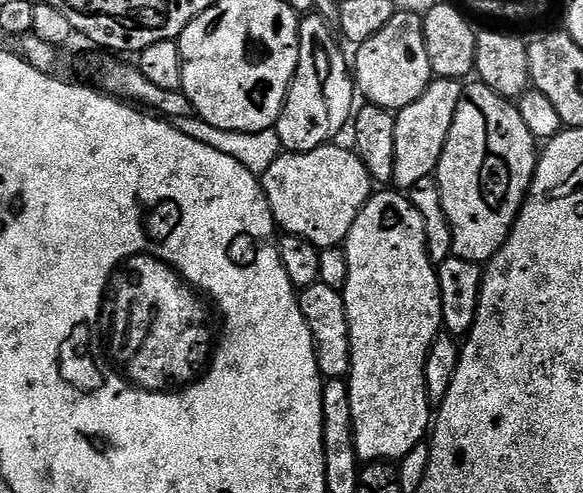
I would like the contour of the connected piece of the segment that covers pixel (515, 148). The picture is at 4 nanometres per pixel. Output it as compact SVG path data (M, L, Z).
M469 83L461 89L459 110L455 110L455 122L451 122L451 134L447 134L447 146L435 175L443 194L443 210L453 231L453 255L460 260L484 265L507 242L509 232L521 213L521 205L525 202L537 169L539 144L533 139L531 130L527 130L523 118L519 118L516 103L495 94L495 90L486 84Z

